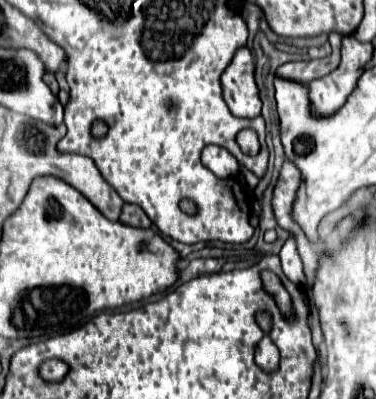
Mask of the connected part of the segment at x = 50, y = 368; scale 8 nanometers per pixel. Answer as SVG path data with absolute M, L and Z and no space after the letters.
M46 360L40 366L40 376L48 382L58 382L68 374L68 364L64 364L62 360Z

